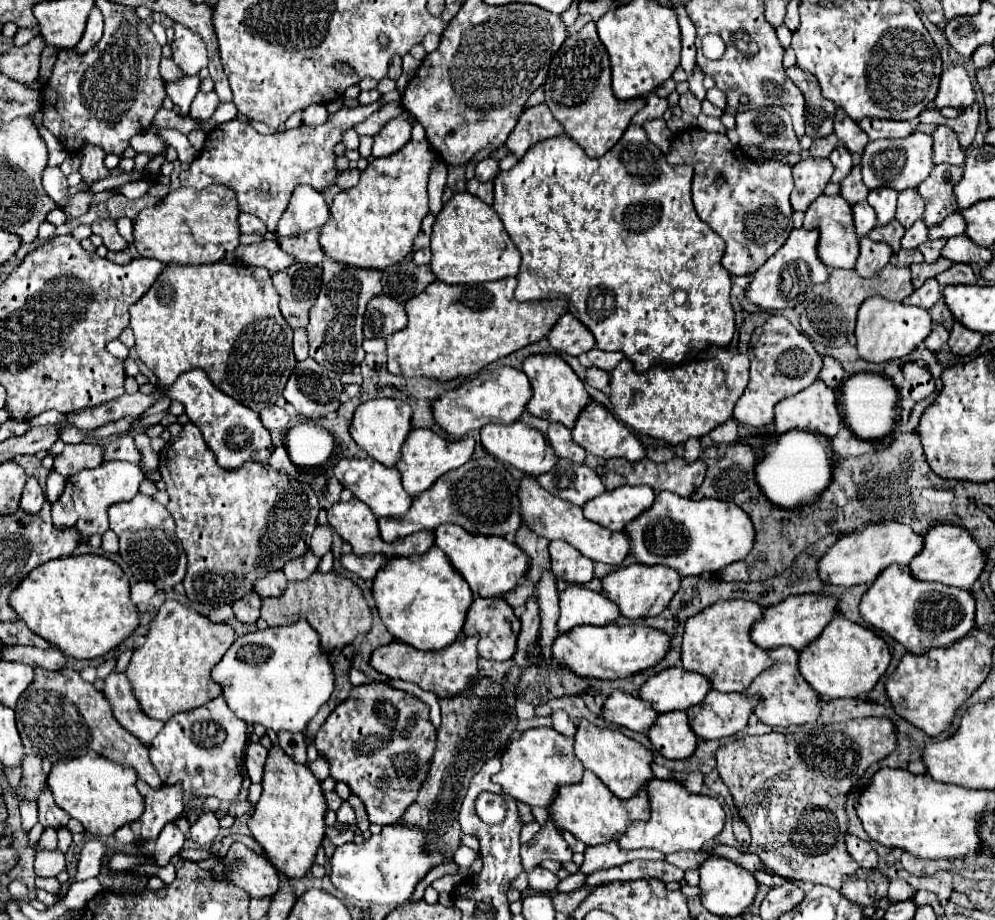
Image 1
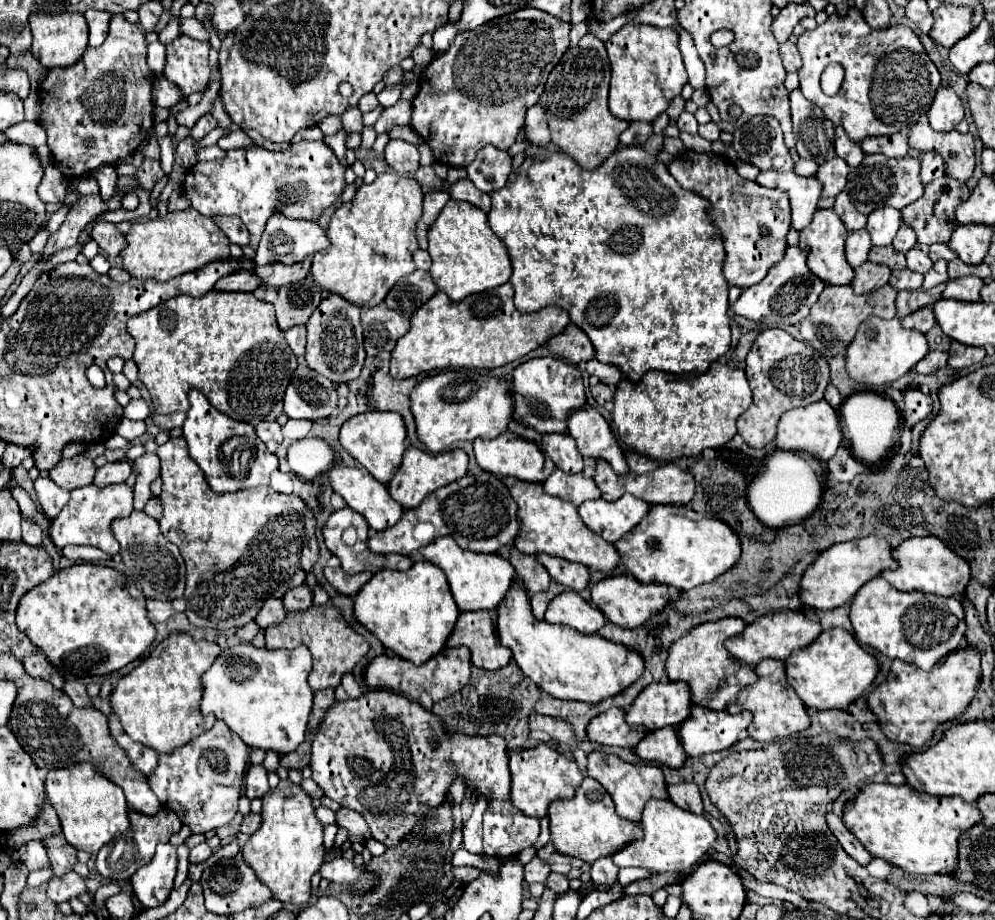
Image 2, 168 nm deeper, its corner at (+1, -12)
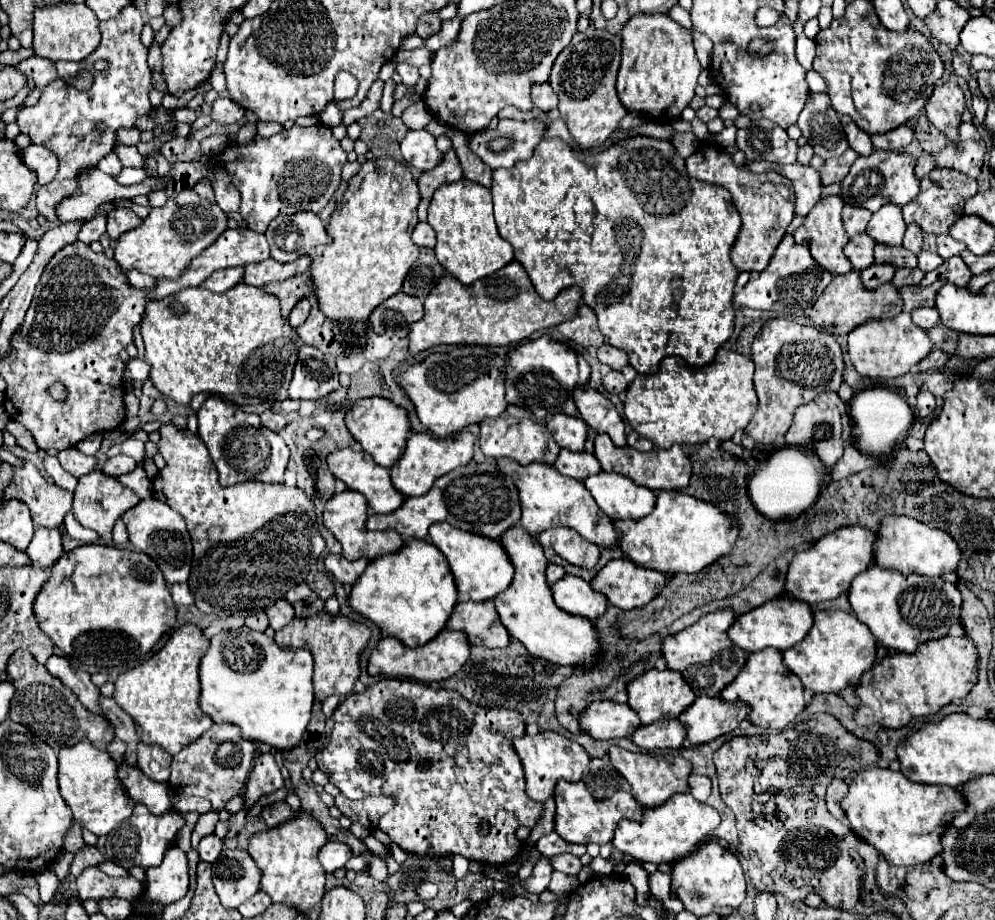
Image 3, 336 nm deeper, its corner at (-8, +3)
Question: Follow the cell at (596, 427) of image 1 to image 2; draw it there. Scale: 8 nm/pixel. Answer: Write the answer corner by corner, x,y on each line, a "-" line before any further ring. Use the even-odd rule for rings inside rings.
581,409
569,417
569,435
577,441
577,449
585,457
605,459
617,475
629,471
623,451
603,415
597,409

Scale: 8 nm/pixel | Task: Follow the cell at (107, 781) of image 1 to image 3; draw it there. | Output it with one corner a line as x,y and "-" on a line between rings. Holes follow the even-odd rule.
88,740
78,742
72,748
62,748
58,752
58,786
60,794
70,806
74,820
82,824
82,828
94,832
96,836
104,836
114,830
122,820
128,820
134,810
134,800
126,796
122,782
118,780
118,768
108,752
94,748

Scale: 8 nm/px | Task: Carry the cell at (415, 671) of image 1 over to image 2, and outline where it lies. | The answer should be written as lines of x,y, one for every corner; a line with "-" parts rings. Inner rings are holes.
445,647
441,649
433,659
429,659
423,665
413,665
397,655
379,655
375,657
367,669
365,669
365,683
371,689
387,689
399,695
405,695
409,699
419,699
421,689
429,693
433,701
441,701
465,687
471,675
471,659
469,659
469,649
467,647

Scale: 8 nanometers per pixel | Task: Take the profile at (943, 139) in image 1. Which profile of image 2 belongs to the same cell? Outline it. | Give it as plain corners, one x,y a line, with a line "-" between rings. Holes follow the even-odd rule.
929,151
921,157
921,183
927,185
929,181
943,177
943,163
941,163
941,155
935,155
935,151

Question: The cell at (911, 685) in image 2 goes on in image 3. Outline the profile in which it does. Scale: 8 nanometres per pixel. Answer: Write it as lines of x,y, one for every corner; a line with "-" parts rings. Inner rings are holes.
968,636
930,640
920,644
914,654
892,652
862,676
860,684
856,686
860,706
854,718
860,726
880,724
886,728
904,728
914,718
934,716
952,700
966,698
976,680
978,650

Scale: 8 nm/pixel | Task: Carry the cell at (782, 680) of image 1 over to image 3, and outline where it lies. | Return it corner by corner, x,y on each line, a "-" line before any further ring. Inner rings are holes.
764,648
762,652
750,654
750,658
748,658
746,666
740,670
738,678
728,688
722,690
720,698
726,702
734,702
736,698
746,702
748,706
752,706
748,720
754,726
772,728
772,730
784,730
806,708
802,682
798,680
798,676
790,674
790,670
786,668
786,664
782,660
782,652
778,652
776,648

